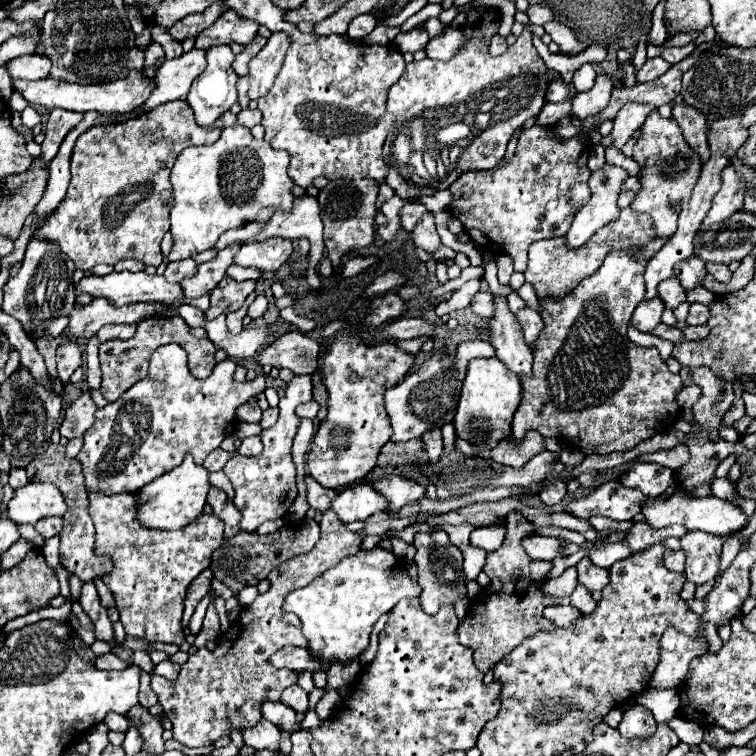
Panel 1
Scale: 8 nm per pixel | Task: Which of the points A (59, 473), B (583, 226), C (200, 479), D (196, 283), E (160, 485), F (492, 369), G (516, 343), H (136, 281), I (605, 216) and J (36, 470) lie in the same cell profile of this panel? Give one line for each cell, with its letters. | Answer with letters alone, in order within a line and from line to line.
A J
B I
C E
D
F
G
H

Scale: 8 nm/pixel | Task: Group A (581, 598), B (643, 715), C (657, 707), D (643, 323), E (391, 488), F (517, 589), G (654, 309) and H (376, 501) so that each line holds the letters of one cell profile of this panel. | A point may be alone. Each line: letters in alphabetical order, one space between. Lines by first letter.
A
B
C
D G
E
F
H

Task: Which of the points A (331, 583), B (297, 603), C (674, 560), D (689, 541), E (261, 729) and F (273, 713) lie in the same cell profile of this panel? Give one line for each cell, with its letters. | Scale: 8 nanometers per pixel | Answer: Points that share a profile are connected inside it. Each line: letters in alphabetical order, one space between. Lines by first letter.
A B
C
D
E
F

